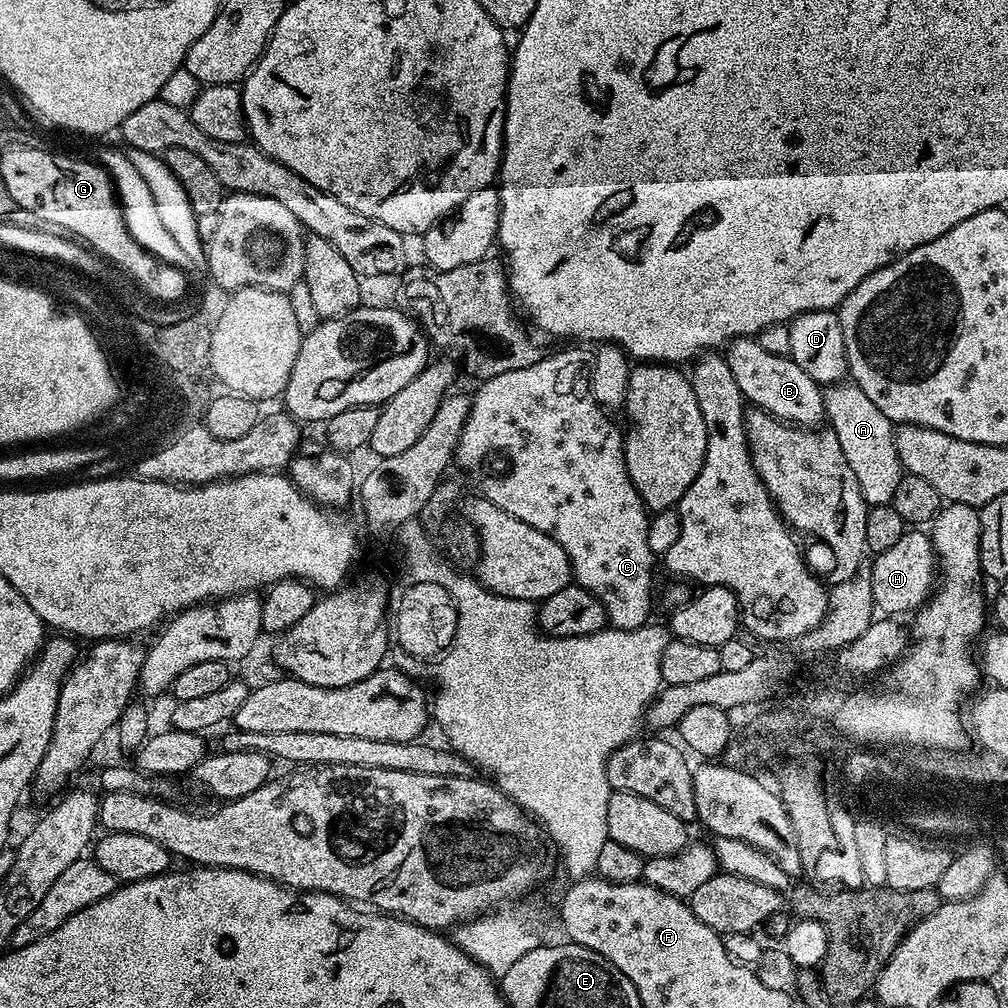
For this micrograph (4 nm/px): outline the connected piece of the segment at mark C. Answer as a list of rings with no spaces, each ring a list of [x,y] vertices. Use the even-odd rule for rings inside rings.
[[[580,346],[565,348],[568,348],[565,352],[554,353],[553,351],[540,362],[525,364],[522,370],[510,370],[492,376],[479,385],[481,388],[477,390],[476,396],[471,397],[472,408],[468,411],[466,426],[460,432],[460,441],[454,453],[454,460],[457,465],[460,463],[464,468],[476,468],[487,456],[492,456],[495,452],[501,452],[508,459],[508,473],[505,476],[494,477],[485,486],[483,495],[490,502],[494,502],[494,506],[506,510],[506,514],[514,514],[514,518],[518,518],[518,522],[526,522],[526,526],[534,526],[534,530],[542,530],[550,538],[554,538],[554,542],[558,542],[558,546],[562,546],[562,550],[566,550],[566,554],[572,563],[575,583],[581,584],[586,590],[590,590],[590,594],[594,594],[604,603],[604,609],[611,627],[621,628],[622,630],[643,628],[645,624],[649,623],[651,616],[648,615],[652,612],[652,544],[648,541],[648,516],[650,517],[650,512],[643,498],[640,497],[640,491],[636,489],[630,474],[626,470],[626,458],[624,457],[625,433],[614,421],[608,420],[607,415],[609,413],[592,393],[589,376],[589,354],[587,356],[580,349],[583,347]]]

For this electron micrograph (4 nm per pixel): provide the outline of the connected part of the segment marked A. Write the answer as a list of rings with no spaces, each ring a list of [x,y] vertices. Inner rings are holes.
[[[841,382],[829,385],[824,391],[824,409],[830,428],[842,446],[843,454],[858,480],[863,498],[870,506],[887,504],[891,501],[898,482],[904,475],[898,458],[895,429],[874,402],[857,385]]]

